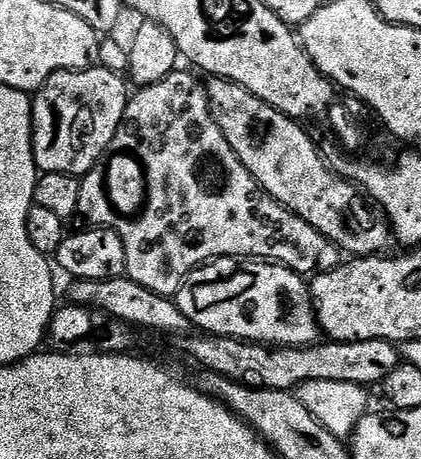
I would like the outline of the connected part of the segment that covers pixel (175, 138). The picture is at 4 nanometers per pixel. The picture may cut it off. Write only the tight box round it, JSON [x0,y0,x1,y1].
[77,69,343,297]

